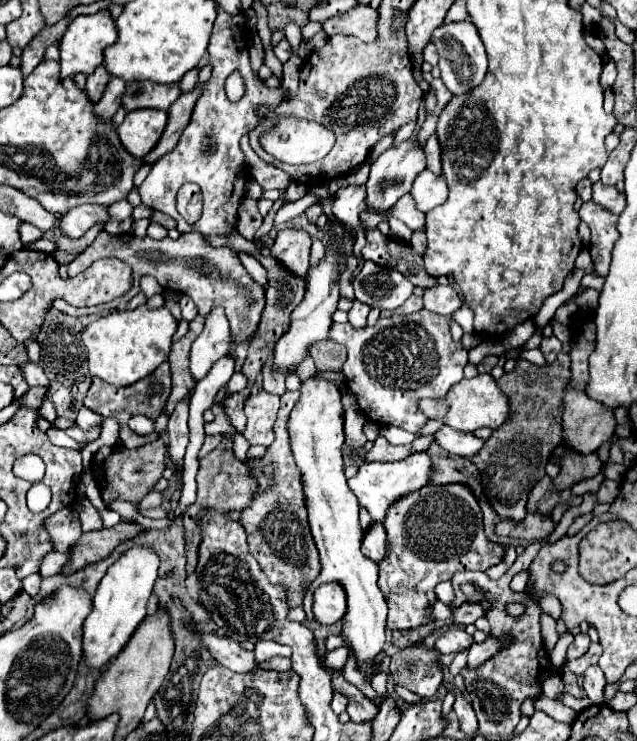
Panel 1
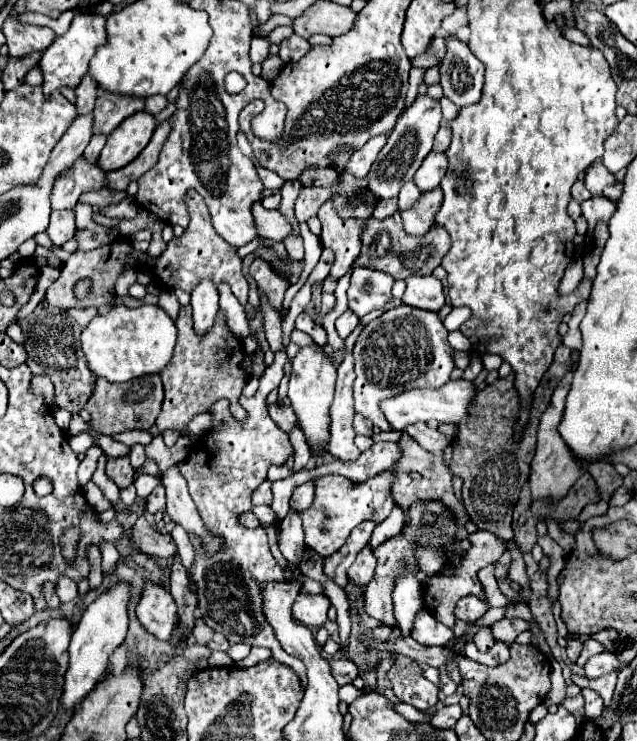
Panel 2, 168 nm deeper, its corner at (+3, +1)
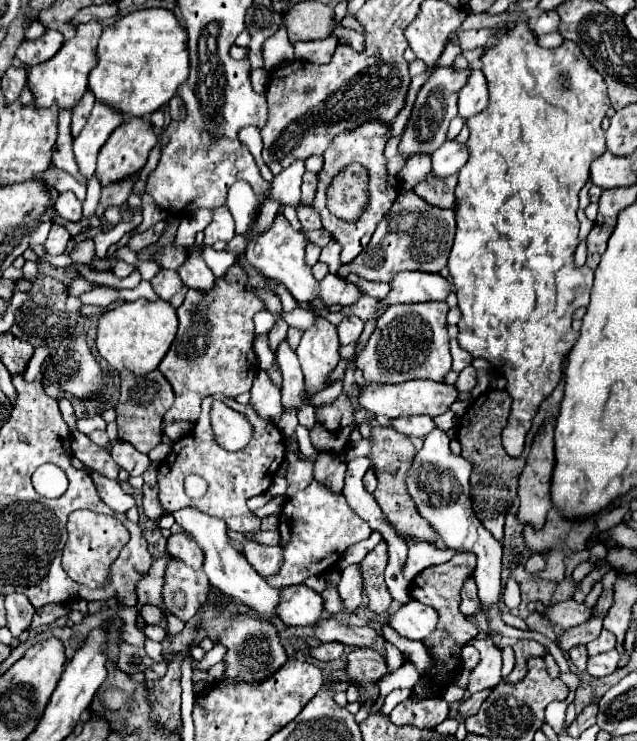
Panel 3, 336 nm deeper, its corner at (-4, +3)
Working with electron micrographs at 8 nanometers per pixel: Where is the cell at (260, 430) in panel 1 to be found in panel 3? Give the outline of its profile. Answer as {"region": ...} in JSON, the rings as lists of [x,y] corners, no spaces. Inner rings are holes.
{"region":[[[211,395],[211,397],[203,399],[201,415],[195,421],[195,427],[191,429],[191,433],[183,435],[179,441],[175,441],[173,451],[169,453],[167,461],[163,461],[157,467],[160,503],[167,512],[175,512],[193,505],[193,507],[197,507],[199,511],[203,511],[207,515],[221,517],[227,523],[227,527],[233,529],[233,531],[241,531],[241,533],[259,531],[261,519],[257,519],[249,511],[247,499],[253,497],[253,495],[261,495],[263,491],[269,489],[269,485],[273,481],[273,475],[277,473],[277,469],[283,463],[283,457],[285,457],[285,439],[273,423],[261,419],[251,409],[251,405],[241,405],[235,399],[229,399],[229,397],[223,397],[223,395],[217,395],[217,397]],[[215,399],[223,401],[227,407],[231,407],[233,411],[243,413],[249,419],[249,423],[253,427],[253,437],[247,443],[247,447],[231,453],[231,451],[221,449],[217,443],[213,443],[213,433],[211,433],[211,425],[209,425],[209,409],[211,409],[211,403]],[[187,473],[201,475],[209,483],[209,489],[203,495],[203,499],[192,500],[186,495],[184,480]]]}

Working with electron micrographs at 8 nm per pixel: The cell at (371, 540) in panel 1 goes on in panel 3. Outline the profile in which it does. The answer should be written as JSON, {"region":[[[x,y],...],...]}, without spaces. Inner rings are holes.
{"region":[[[349,565],[339,583],[339,597],[343,603],[345,613],[355,613],[357,607],[361,605],[361,593],[363,593],[363,581],[359,577],[359,565]]]}

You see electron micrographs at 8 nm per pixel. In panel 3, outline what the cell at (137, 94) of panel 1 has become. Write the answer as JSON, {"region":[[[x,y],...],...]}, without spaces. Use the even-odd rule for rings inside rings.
{"region":[[[95,105],[87,119],[87,125],[73,141],[75,161],[85,181],[93,177],[99,149],[103,147],[103,143],[109,139],[109,135],[119,123],[123,123],[123,117],[119,117],[119,113],[111,113],[105,105]]]}

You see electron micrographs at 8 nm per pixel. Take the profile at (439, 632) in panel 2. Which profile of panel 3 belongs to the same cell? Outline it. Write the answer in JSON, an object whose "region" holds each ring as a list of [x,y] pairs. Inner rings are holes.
{"region":[[[413,599],[407,605],[403,605],[397,613],[387,617],[387,625],[393,627],[401,637],[419,641],[435,631],[435,621],[435,609]]]}

